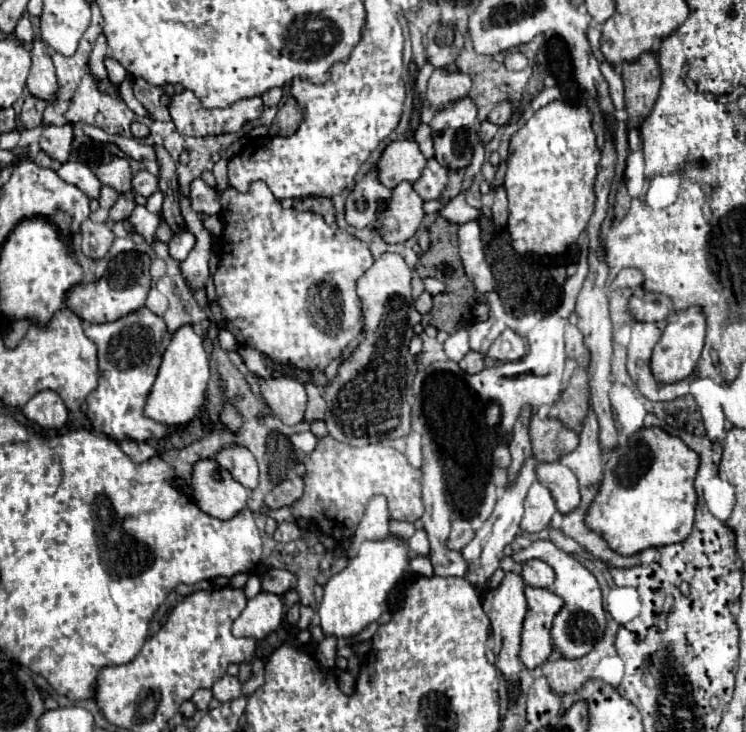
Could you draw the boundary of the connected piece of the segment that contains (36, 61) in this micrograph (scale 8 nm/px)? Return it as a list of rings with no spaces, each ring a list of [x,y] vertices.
[[[37,39],[31,45],[31,71],[27,77],[27,89],[31,95],[51,101],[57,91],[57,79],[55,79],[55,67],[51,63],[49,49],[45,41]]]

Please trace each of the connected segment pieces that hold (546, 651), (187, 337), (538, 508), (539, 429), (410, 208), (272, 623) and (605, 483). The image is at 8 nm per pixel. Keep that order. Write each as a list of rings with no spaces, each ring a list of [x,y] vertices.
[[[525,587],[525,597],[529,611],[523,623],[519,659],[527,669],[535,669],[553,653],[551,625],[555,615],[563,609],[563,599],[549,589],[535,587]]]
[[[189,323],[181,325],[173,333],[171,343],[169,343],[167,351],[163,353],[163,361],[161,361],[153,391],[149,393],[149,399],[145,405],[147,417],[161,421],[161,423],[169,423],[169,425],[183,425],[183,423],[195,419],[195,415],[199,415],[203,397],[205,397],[205,389],[209,383],[209,375],[211,375],[209,355],[205,351],[203,341],[205,339],[201,335],[197,335],[193,325],[189,325]]]
[[[535,481],[525,499],[525,515],[521,521],[521,529],[527,533],[534,533],[528,536],[531,541],[547,540],[551,531],[549,523],[555,513],[557,513],[557,505],[551,491],[543,483]]]
[[[533,415],[529,435],[533,445],[533,455],[537,455],[541,463],[561,459],[561,455],[573,451],[579,443],[577,431],[569,429],[559,419],[551,419],[551,417],[539,419],[537,415]]]
[[[409,181],[393,189],[387,209],[379,213],[375,229],[387,243],[401,243],[415,235],[425,217],[423,199],[417,195]]]
[[[261,591],[257,597],[247,601],[247,607],[233,623],[235,637],[263,639],[281,625],[283,603],[277,595]]]
[[[661,427],[635,431],[627,445],[617,447],[605,463],[599,495],[589,507],[589,527],[601,531],[621,555],[633,555],[647,547],[663,547],[687,539],[697,507],[695,475],[699,463],[701,459],[693,449]]]

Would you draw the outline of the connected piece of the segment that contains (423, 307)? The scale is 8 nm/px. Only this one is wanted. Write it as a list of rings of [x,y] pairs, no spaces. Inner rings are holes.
[[[423,291],[423,293],[417,297],[415,307],[417,307],[417,311],[419,311],[421,315],[427,313],[427,311],[431,311],[431,307],[433,307],[433,295],[429,295],[427,291]]]

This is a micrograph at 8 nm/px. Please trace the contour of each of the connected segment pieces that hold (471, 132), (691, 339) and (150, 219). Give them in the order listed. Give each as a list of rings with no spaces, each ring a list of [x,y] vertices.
[[[467,95],[461,97],[445,107],[441,107],[433,121],[429,123],[431,133],[433,133],[433,143],[435,143],[435,159],[445,165],[447,169],[459,169],[459,167],[467,167],[471,163],[473,157],[473,147],[477,143],[477,127],[475,127],[475,119],[477,119],[477,105],[475,101]]]
[[[699,305],[679,311],[679,317],[665,327],[659,343],[653,349],[653,357],[651,357],[651,371],[661,383],[681,381],[695,371],[695,365],[703,349],[703,341],[705,341],[705,329],[707,329],[705,313]]]
[[[135,207],[135,211],[129,217],[129,223],[149,243],[149,239],[153,239],[153,233],[155,233],[155,229],[159,225],[159,215],[149,213],[145,207]]]

